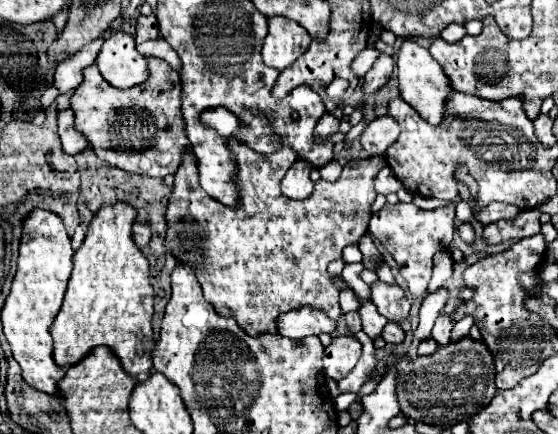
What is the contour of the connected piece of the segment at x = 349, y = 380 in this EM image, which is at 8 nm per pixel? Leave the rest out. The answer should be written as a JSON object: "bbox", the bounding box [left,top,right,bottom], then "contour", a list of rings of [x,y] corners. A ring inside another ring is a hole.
{"bbox":[339,332,377,392],"contour":[[[359,332],[357,340],[363,344],[363,354],[357,362],[357,368],[347,378],[339,380],[339,390],[341,392],[359,392],[359,388],[371,378],[371,374],[375,372],[375,366],[377,366],[373,340],[365,332]]]}

